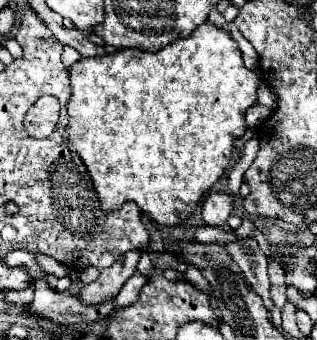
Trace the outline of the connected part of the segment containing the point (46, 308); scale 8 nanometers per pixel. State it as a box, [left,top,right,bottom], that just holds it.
[29,276,115,324]

